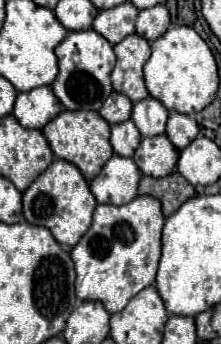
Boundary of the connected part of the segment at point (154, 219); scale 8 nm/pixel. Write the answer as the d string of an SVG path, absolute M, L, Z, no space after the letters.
M137 196L123 206L99 204L93 212L91 228L71 250L77 272L77 298L99 300L107 306L109 314L115 314L121 312L137 292L151 286L161 256L163 222L161 202L151 196Z

